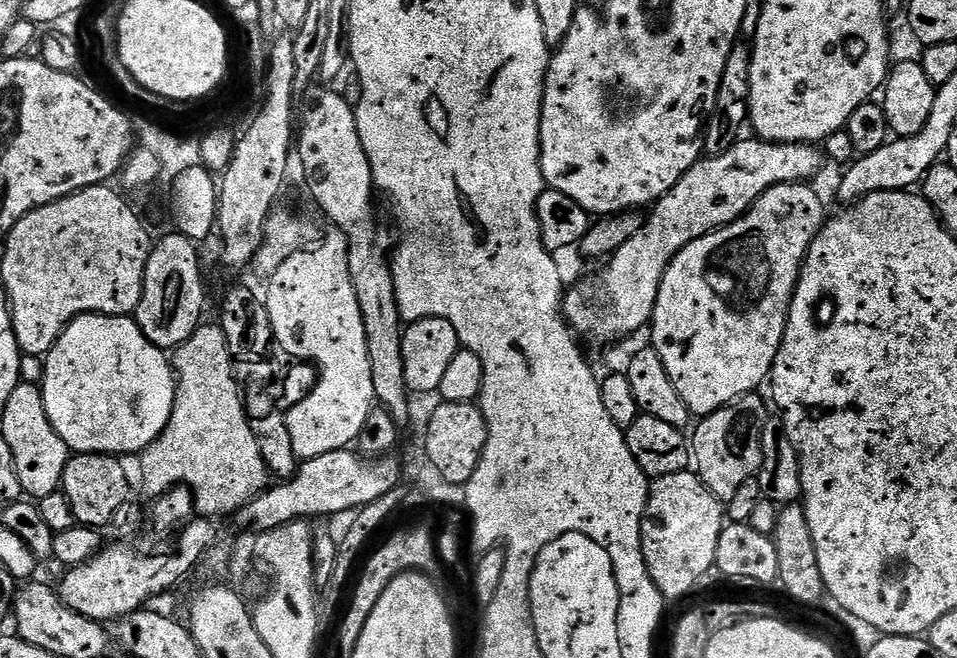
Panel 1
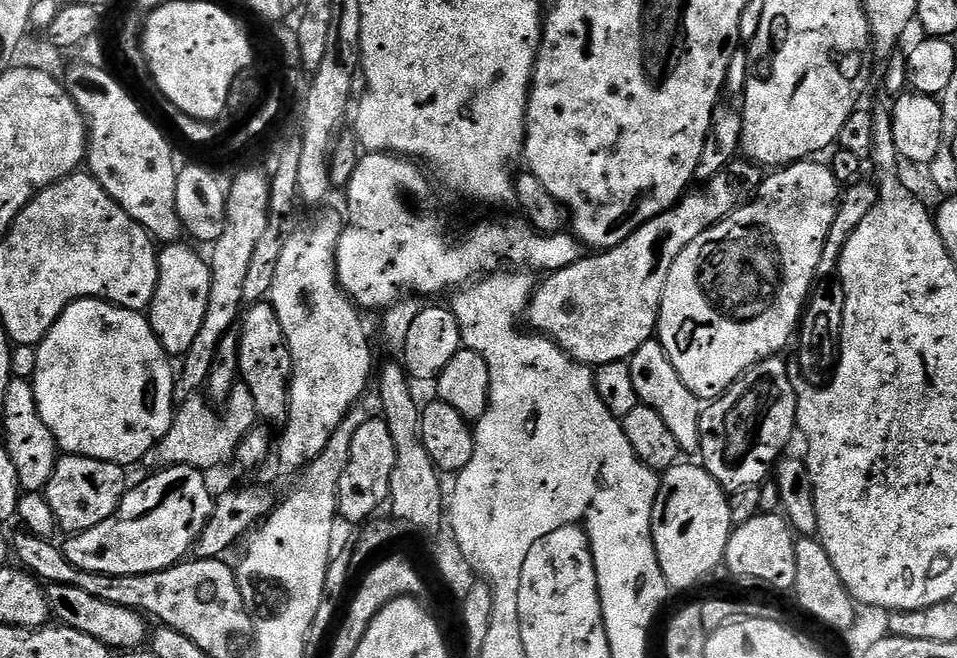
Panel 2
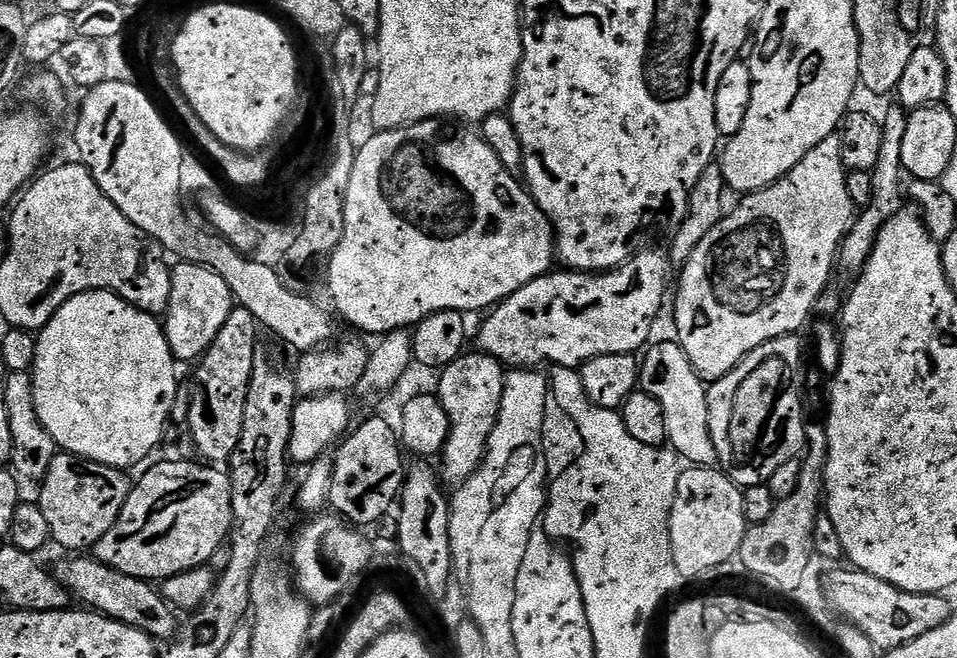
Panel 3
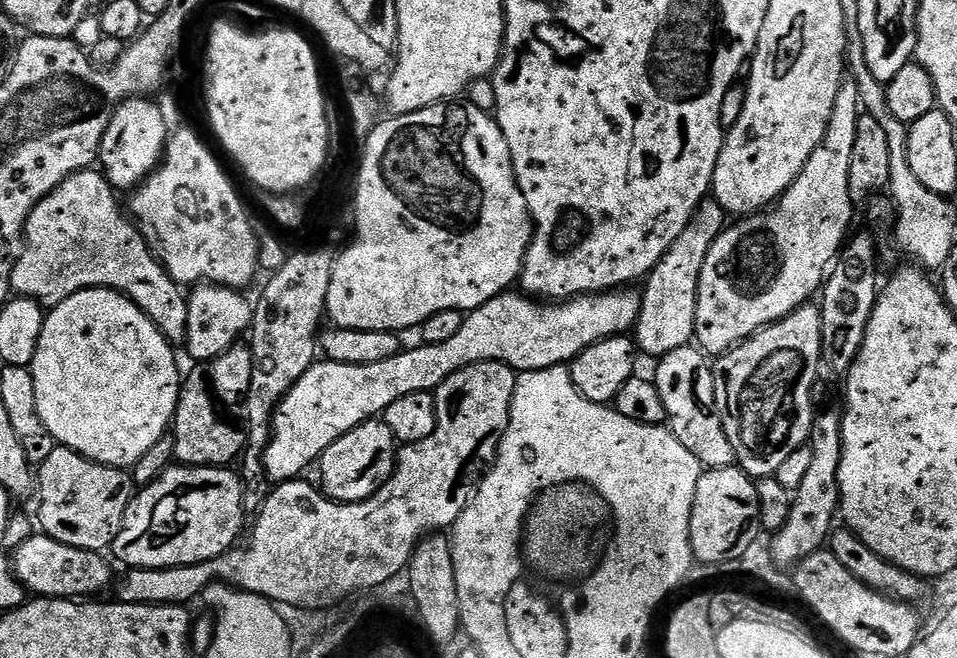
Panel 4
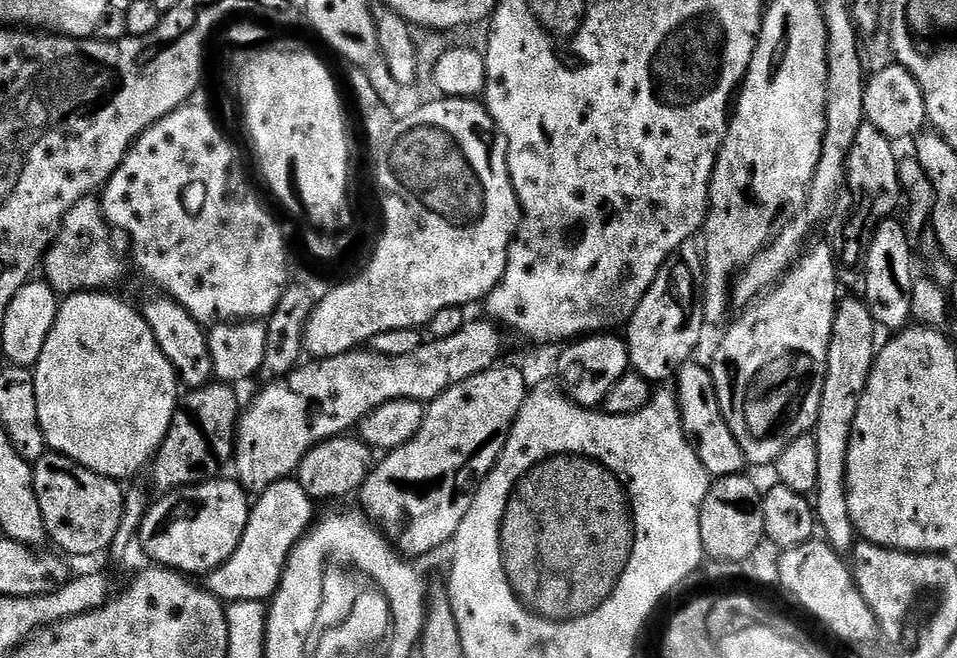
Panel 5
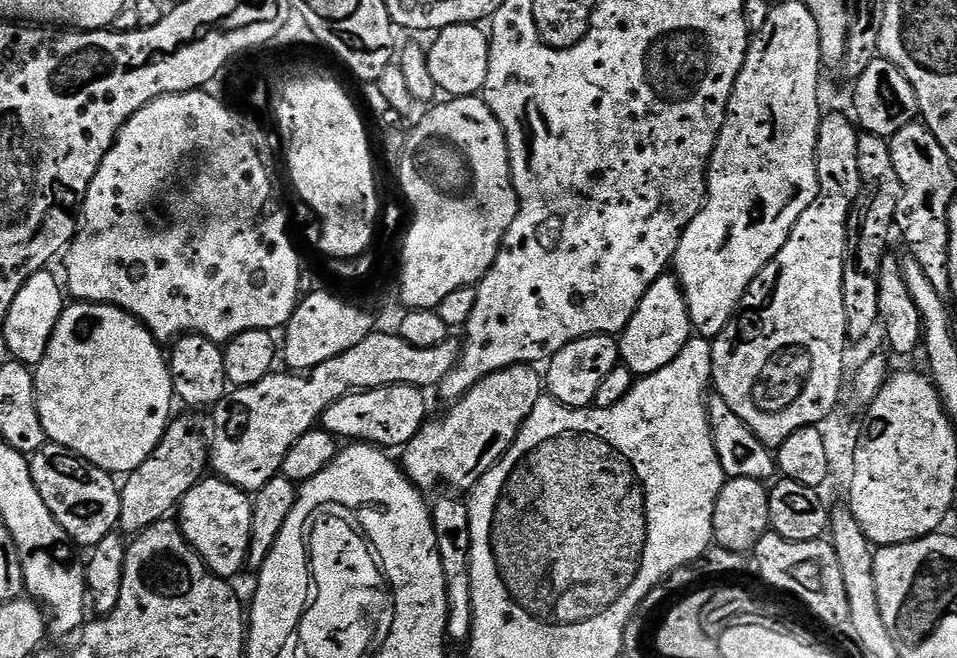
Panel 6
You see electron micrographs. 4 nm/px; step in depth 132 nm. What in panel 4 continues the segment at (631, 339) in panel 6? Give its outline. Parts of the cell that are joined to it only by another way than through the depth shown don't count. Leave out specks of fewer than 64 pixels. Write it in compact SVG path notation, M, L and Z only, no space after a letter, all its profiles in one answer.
M714 198L704 199L698 210L694 210L686 230L674 238L670 250L666 250L664 257L648 273L642 284L640 313L634 329L634 343L643 355L645 352L659 358L693 343L702 266L706 262L706 254L710 254L710 246L714 246L725 227L724 207Z

